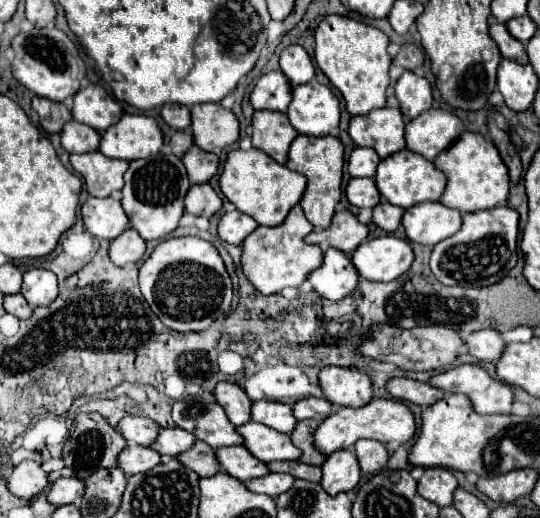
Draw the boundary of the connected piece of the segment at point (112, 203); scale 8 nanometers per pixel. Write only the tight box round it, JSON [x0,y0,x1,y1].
[81,196,129,240]

